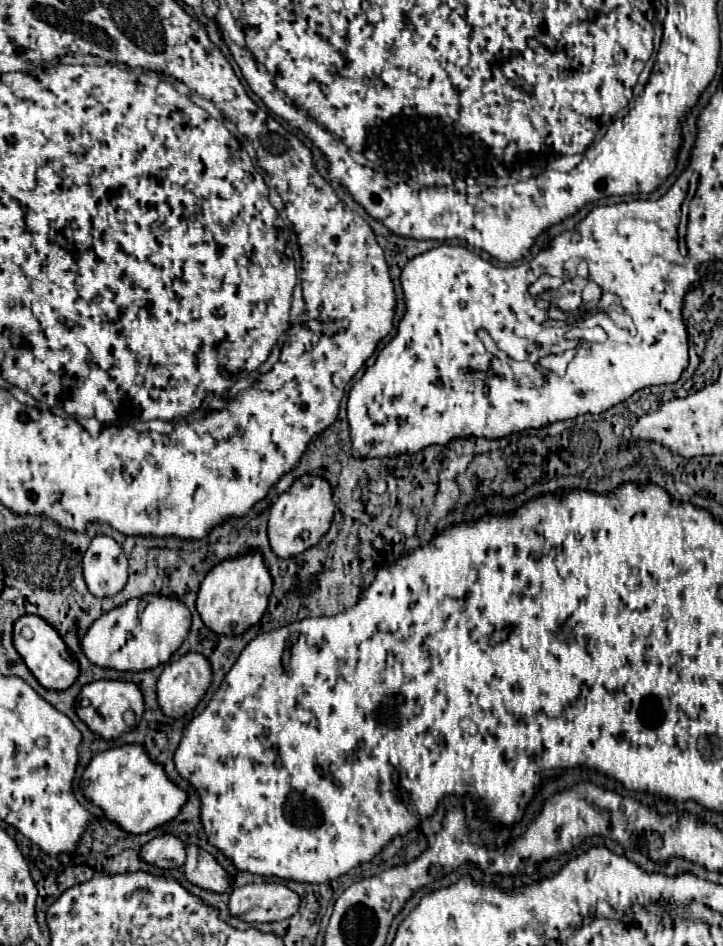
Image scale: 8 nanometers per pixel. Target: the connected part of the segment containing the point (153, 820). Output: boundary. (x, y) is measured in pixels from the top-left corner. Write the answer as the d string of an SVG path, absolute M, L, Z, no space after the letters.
M123 745L95 755L83 773L83 793L99 805L111 821L133 835L173 821L187 801L187 793L167 777L163 765L149 759L141 745Z

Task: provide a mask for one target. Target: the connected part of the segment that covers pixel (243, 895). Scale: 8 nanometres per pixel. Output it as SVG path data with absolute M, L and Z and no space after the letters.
M251 883L233 889L229 911L249 923L271 923L295 915L299 903L299 895L283 883Z

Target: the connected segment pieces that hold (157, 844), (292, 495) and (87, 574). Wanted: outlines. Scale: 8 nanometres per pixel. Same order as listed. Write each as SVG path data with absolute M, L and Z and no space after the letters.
M161 835L141 849L141 857L161 869L179 869L185 863L185 843L175 835Z
M303 475L299 477L283 495L279 495L277 503L269 513L269 543L275 555L287 559L303 553L305 549L319 543L319 539L331 527L331 519L335 513L333 491L325 477Z
M95 535L83 555L83 577L95 597L119 593L127 583L127 555L123 547L107 535Z

